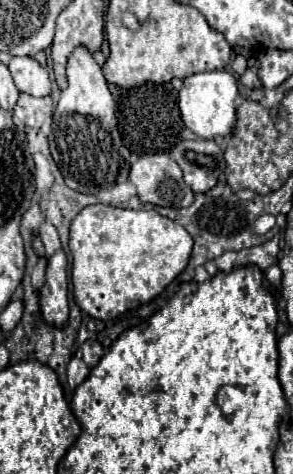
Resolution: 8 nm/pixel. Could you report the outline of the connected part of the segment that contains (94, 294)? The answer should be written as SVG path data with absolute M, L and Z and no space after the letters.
M103 203L83 207L69 233L75 303L103 321L137 309L159 295L187 267L191 247L191 235L157 211L133 211Z

